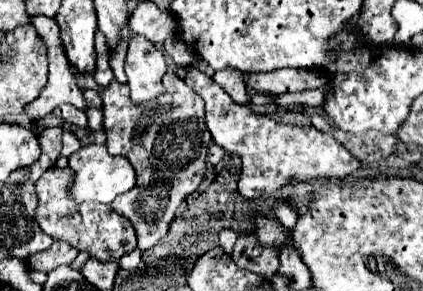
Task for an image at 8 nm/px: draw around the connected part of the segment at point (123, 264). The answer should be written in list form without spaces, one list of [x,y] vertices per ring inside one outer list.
[[[133,250],[131,254],[127,254],[127,256],[121,256],[121,260],[119,260],[119,268],[135,268],[139,262],[141,262],[141,258],[143,258],[143,252],[141,250]]]

